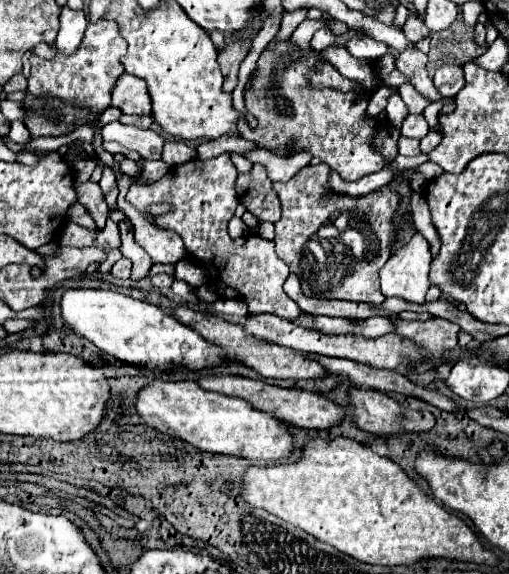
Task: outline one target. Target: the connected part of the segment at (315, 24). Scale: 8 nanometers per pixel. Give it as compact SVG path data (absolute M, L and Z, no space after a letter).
M305 19L305 21L295 29L295 33L291 35L291 39L293 39L295 47L299 47L299 49L301 49L301 53L309 53L309 51L307 51L307 49L309 49L309 41L311 41L313 33L315 33L317 29L321 29L321 27L323 27L321 19L317 19L317 21Z

